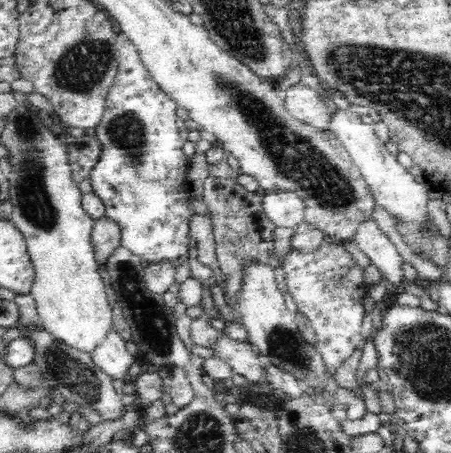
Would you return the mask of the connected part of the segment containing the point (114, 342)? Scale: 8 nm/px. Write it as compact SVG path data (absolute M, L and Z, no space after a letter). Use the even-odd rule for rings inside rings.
M114 324L108 328L106 335L90 350L93 363L105 373L109 373L113 380L128 382L128 370L135 362L135 358L127 351L126 342Z

